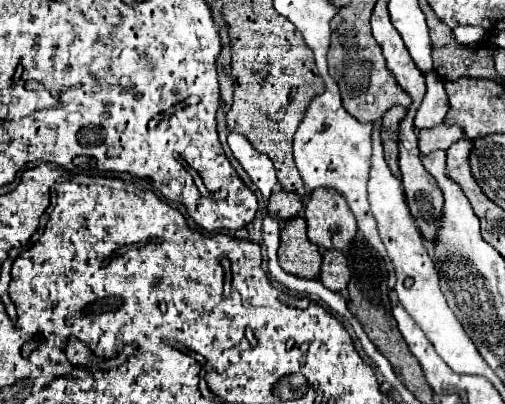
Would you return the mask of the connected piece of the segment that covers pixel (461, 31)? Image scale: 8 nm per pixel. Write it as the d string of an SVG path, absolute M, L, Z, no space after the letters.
M456 27L454 37L460 43L476 43L476 41L482 41L486 37L486 31L482 27Z

